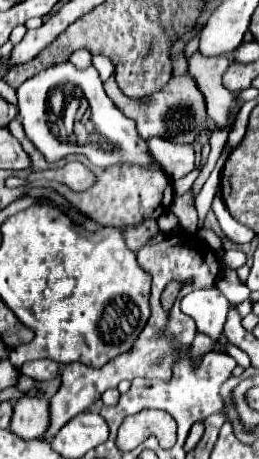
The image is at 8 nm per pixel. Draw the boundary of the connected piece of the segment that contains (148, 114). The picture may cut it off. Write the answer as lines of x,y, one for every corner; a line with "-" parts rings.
112,74
104,82
104,92
114,100
114,104
124,112
124,116
136,122
136,130
142,140
148,140
148,136
162,136
172,142
190,144
194,142
196,136
200,136
200,122
206,118
206,104
204,104
204,96
200,96
200,90
194,88
194,80
188,74
172,76
172,80
162,90
140,100
132,100
124,96

